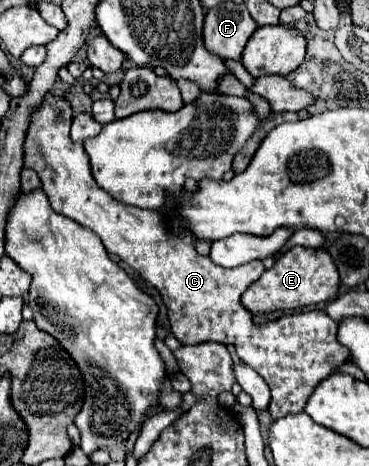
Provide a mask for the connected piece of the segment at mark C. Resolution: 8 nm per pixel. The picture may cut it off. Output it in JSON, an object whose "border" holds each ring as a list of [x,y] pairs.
{"border":[[[48,92],[38,110],[32,112],[26,130],[24,168],[40,176],[42,190],[52,208],[94,230],[110,254],[120,256],[160,292],[168,308],[172,334],[184,346],[200,342],[234,344],[240,360],[258,372],[270,386],[272,402],[268,412],[274,420],[292,412],[302,412],[318,382],[348,360],[348,348],[336,340],[338,322],[324,310],[310,310],[286,314],[274,322],[256,326],[250,320],[250,312],[242,306],[240,296],[262,276],[262,262],[256,260],[234,268],[216,266],[208,256],[200,256],[194,250],[192,234],[172,234],[158,210],[140,210],[112,200],[112,196],[92,180],[88,154],[82,144],[72,142],[70,124],[70,102]]]}

